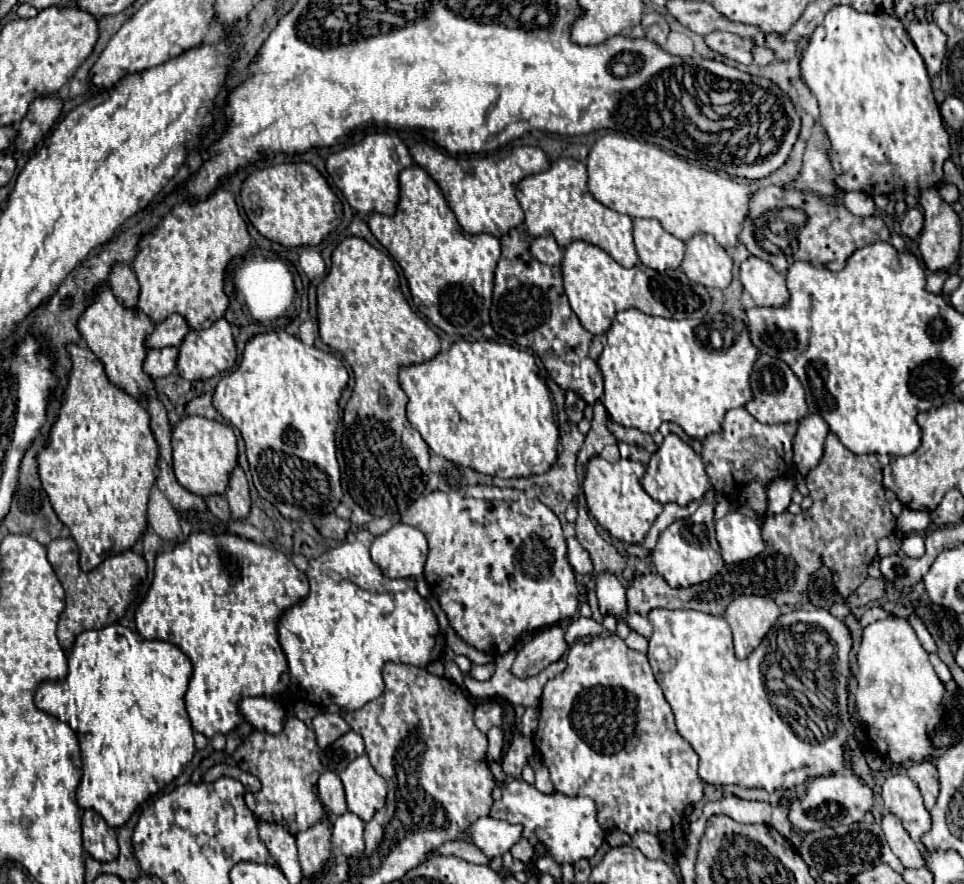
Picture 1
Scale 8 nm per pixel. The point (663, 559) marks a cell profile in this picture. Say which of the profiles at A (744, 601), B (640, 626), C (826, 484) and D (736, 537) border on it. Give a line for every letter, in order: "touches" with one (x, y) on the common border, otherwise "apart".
A: apart
B: apart
C: touches (691, 584)
D: touches (718, 543)

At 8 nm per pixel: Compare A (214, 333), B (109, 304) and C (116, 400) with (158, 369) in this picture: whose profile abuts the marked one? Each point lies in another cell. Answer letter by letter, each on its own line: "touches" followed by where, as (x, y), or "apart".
A: touches (176, 359)
B: touches (142, 367)
C: apart

